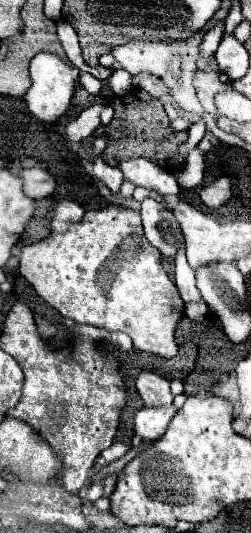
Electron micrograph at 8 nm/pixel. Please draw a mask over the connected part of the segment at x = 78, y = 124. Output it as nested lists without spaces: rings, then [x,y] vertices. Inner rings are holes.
[[[95,97],[95,105],[91,105],[89,109],[85,109],[77,119],[65,123],[65,137],[67,137],[69,141],[73,141],[75,145],[79,145],[85,137],[93,135],[93,131],[101,125],[101,121],[99,121],[99,111],[101,111],[105,105],[107,105],[107,103],[103,103],[103,97]]]

